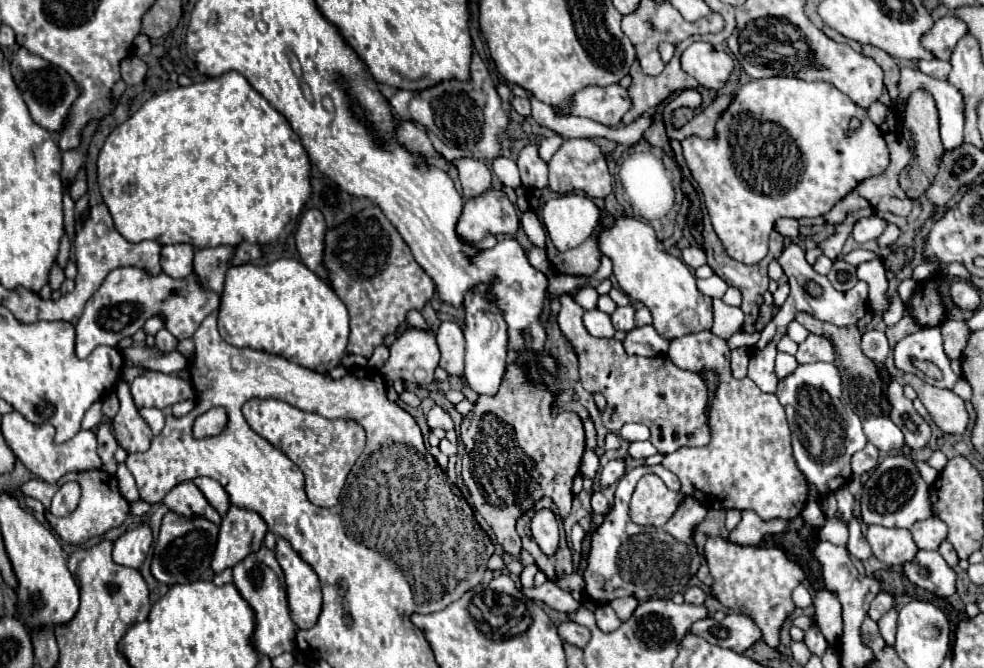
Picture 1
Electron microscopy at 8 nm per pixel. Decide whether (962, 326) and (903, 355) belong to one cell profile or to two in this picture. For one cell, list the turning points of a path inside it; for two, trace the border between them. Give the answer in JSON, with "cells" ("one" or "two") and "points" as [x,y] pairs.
{"cells":"two","points":[[940,326],[943,337],[943,348],[946,352],[946,355],[951,360]]}

